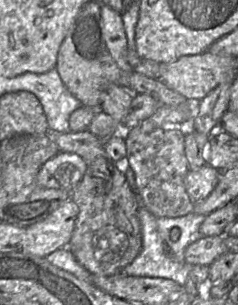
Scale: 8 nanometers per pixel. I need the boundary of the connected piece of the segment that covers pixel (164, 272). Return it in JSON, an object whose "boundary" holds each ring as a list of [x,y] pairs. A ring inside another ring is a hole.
{"boundary":[[[140,206],[138,218],[141,225],[142,248],[136,258],[120,273],[129,276],[170,279],[183,287],[190,279],[189,273],[192,268],[192,265],[185,261],[184,253],[191,243],[203,237],[200,233],[200,226],[205,216],[206,215],[192,213],[177,218],[156,217],[145,207]],[[173,228],[178,228],[180,230],[180,236],[176,241],[171,238],[171,231]]]}

